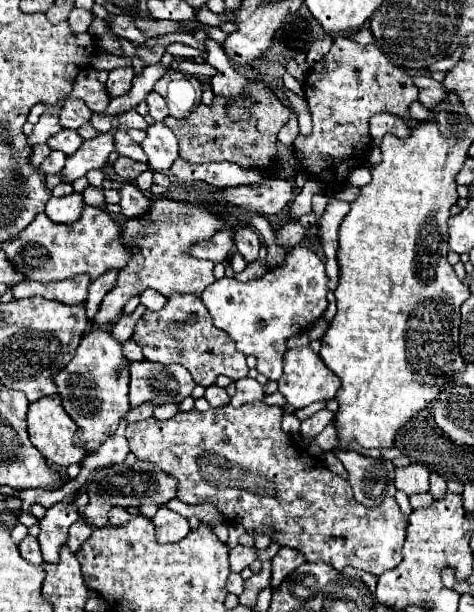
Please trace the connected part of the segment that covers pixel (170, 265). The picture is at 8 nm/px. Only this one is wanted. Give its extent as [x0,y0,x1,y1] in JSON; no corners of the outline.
[94,198,226,324]

